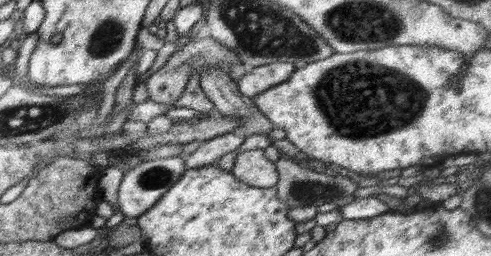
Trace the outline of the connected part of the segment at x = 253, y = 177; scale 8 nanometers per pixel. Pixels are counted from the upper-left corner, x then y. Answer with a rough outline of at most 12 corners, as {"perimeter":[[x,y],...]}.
{"perimeter":[[264,149],[239,152],[230,172],[255,187],[274,187],[276,165]]}

